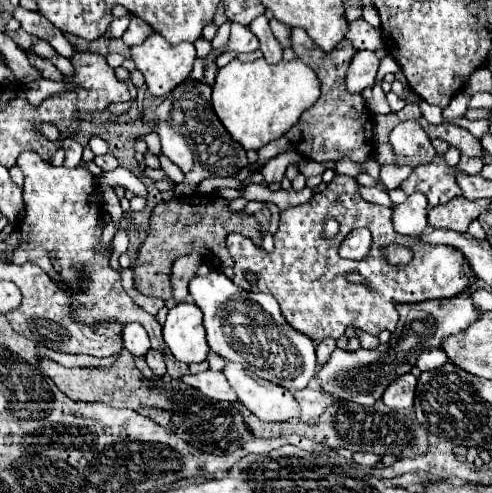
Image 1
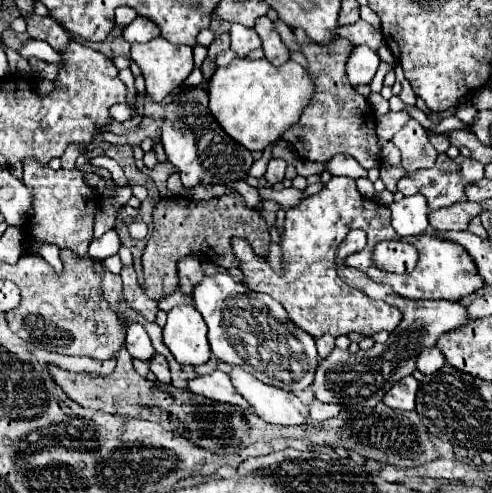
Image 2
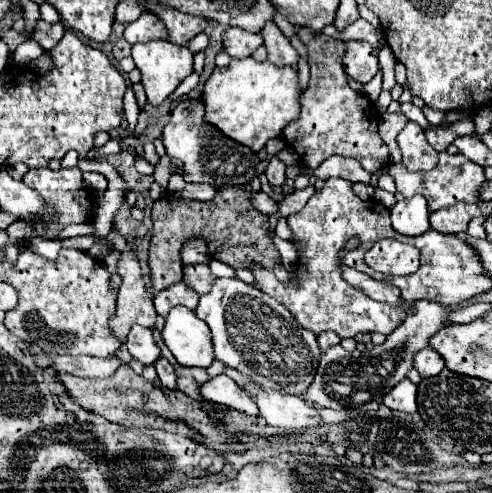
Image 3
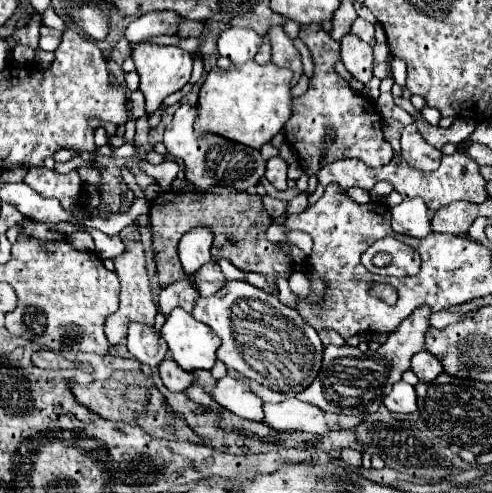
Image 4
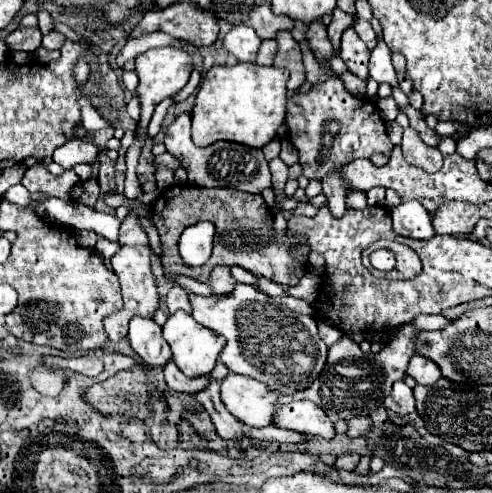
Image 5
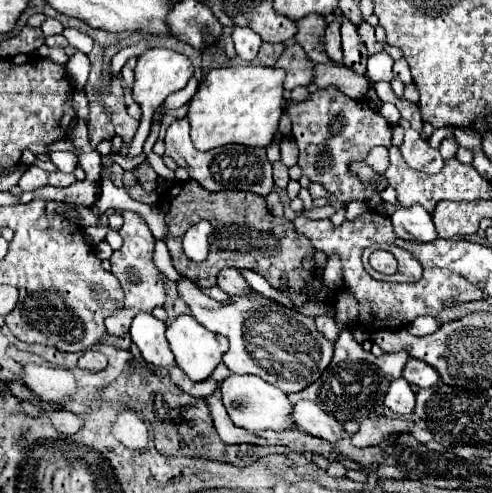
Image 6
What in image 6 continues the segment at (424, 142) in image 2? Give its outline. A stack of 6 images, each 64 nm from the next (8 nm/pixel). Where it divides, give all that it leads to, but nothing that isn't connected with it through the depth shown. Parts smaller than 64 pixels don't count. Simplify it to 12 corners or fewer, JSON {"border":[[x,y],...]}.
{"border":[[414,128],[406,130],[400,152],[410,168],[436,174],[440,152]]}

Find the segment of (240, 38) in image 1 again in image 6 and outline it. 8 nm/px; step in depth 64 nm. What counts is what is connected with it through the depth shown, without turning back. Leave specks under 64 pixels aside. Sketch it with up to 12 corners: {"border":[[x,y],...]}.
{"border":[[234,26],[236,54],[252,62],[262,38],[252,28]]}

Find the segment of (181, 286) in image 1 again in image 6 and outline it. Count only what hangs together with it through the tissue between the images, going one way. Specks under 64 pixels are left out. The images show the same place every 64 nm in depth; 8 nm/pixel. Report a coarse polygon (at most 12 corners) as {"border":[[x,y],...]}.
{"border":[[224,268],[218,286],[230,296],[252,292],[242,272]]}

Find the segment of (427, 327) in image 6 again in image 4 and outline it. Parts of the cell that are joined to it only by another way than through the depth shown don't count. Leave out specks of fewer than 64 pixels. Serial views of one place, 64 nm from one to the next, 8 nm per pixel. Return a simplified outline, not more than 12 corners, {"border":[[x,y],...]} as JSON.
{"border":[[449,310],[434,312],[428,322],[434,328],[446,328],[466,315]]}

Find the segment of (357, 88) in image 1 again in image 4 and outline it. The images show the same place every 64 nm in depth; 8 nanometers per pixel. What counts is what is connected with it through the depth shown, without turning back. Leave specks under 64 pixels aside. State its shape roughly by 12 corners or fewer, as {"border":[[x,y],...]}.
{"border":[[346,34],[340,58],[366,84],[372,78],[372,46]]}

